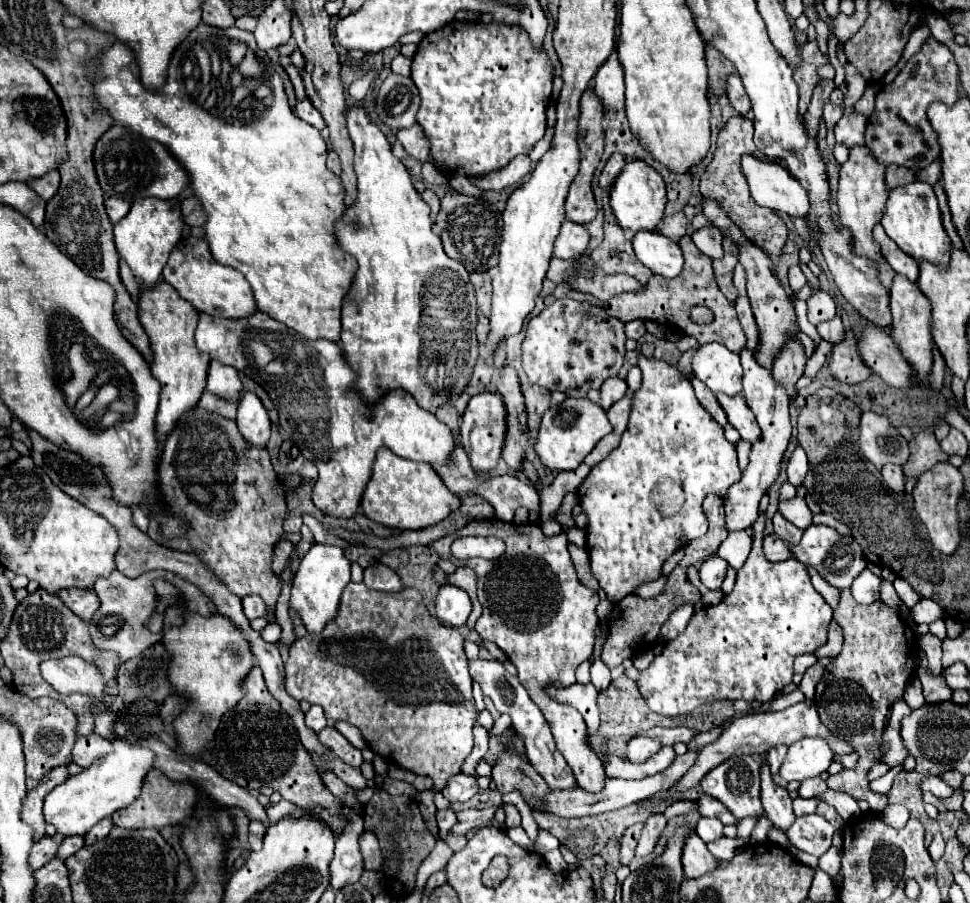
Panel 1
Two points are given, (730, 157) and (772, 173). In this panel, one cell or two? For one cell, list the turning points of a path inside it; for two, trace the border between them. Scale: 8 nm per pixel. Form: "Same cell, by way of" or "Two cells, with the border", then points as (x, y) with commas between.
Two cells, with the border (752, 195), (750, 194), (744, 172), (741, 171), (743, 157), (745, 155), (752, 155), (763, 161), (782, 164)

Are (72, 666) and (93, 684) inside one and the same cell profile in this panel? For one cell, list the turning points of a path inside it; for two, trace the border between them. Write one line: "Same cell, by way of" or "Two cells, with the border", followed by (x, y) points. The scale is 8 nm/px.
Same cell, by way of (81, 674)

